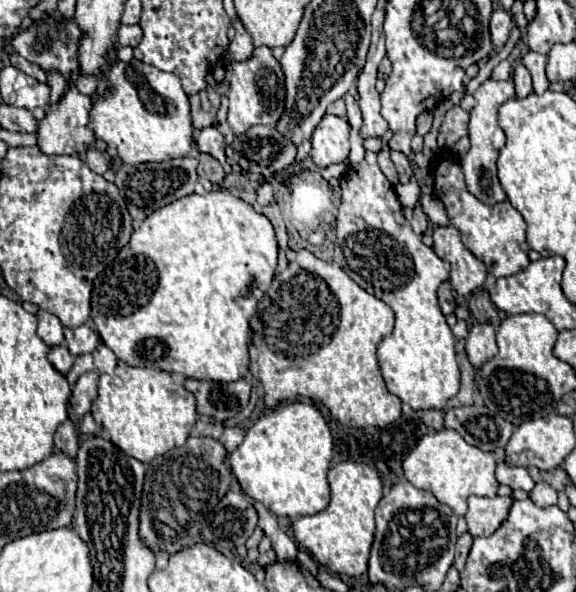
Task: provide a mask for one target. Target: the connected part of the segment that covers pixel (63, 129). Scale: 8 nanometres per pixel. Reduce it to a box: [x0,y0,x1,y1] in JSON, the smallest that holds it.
[37,86,95,156]

